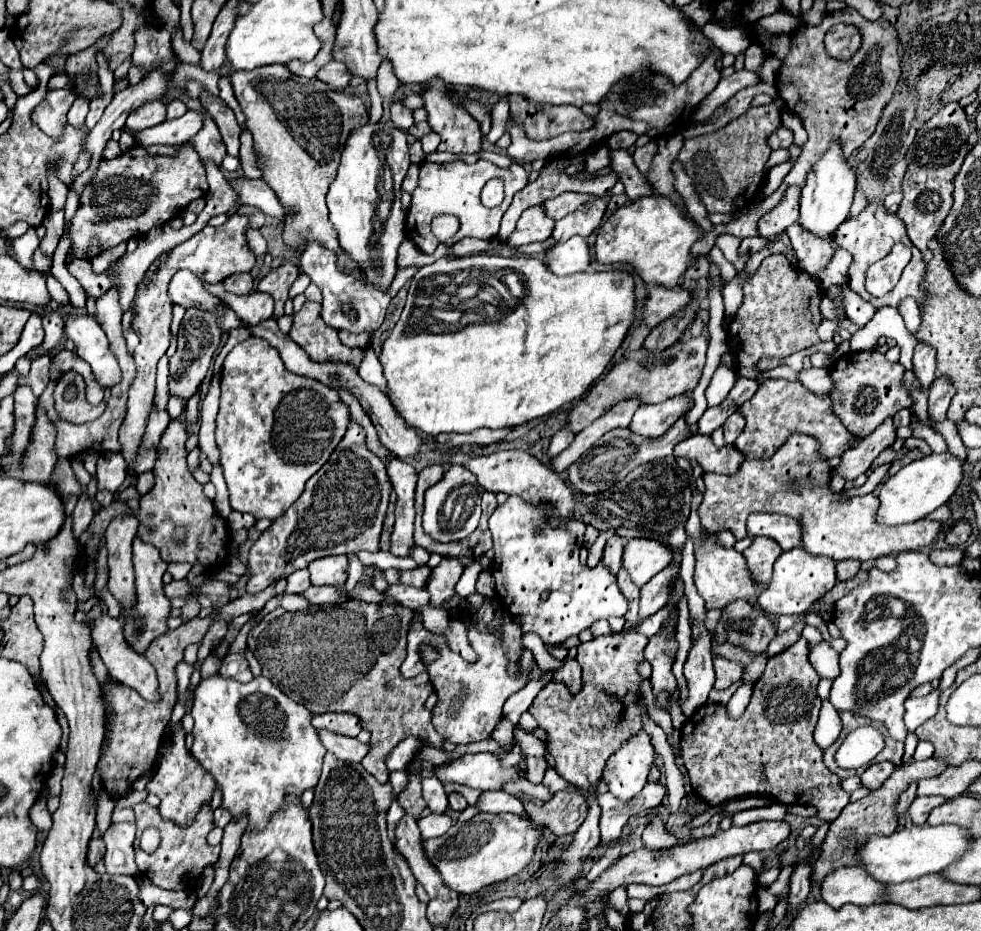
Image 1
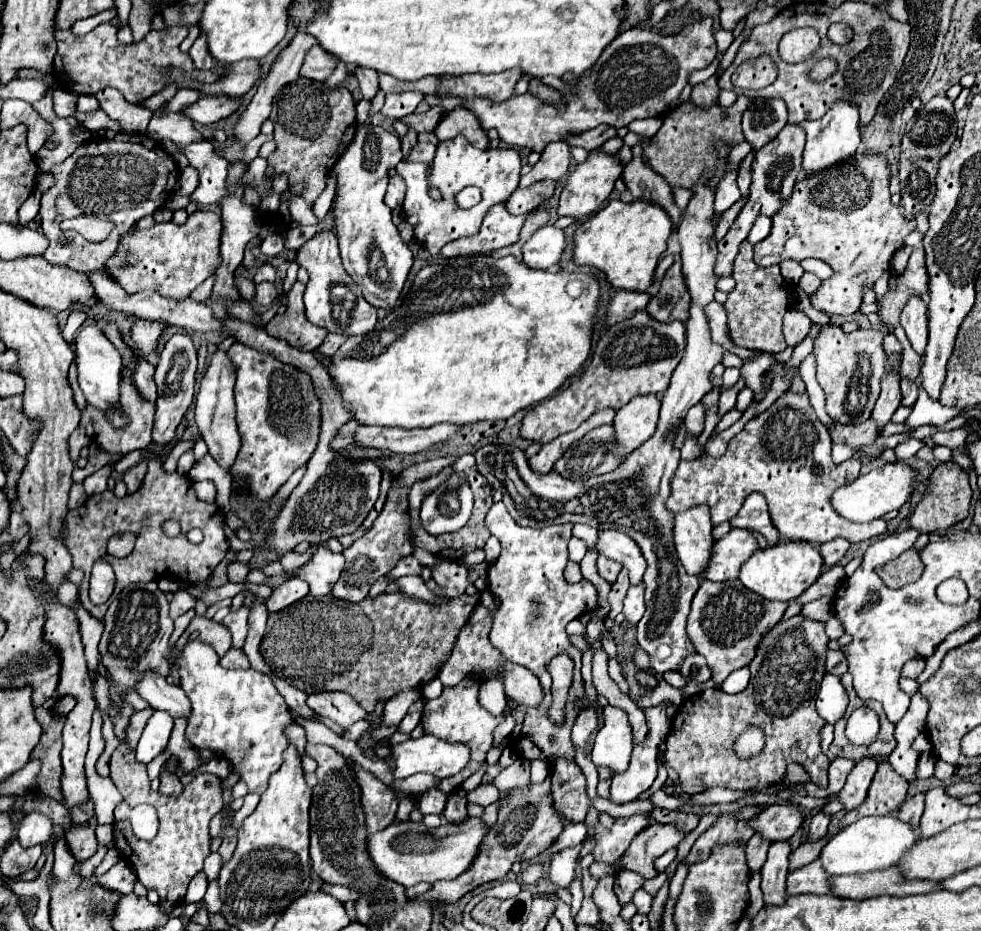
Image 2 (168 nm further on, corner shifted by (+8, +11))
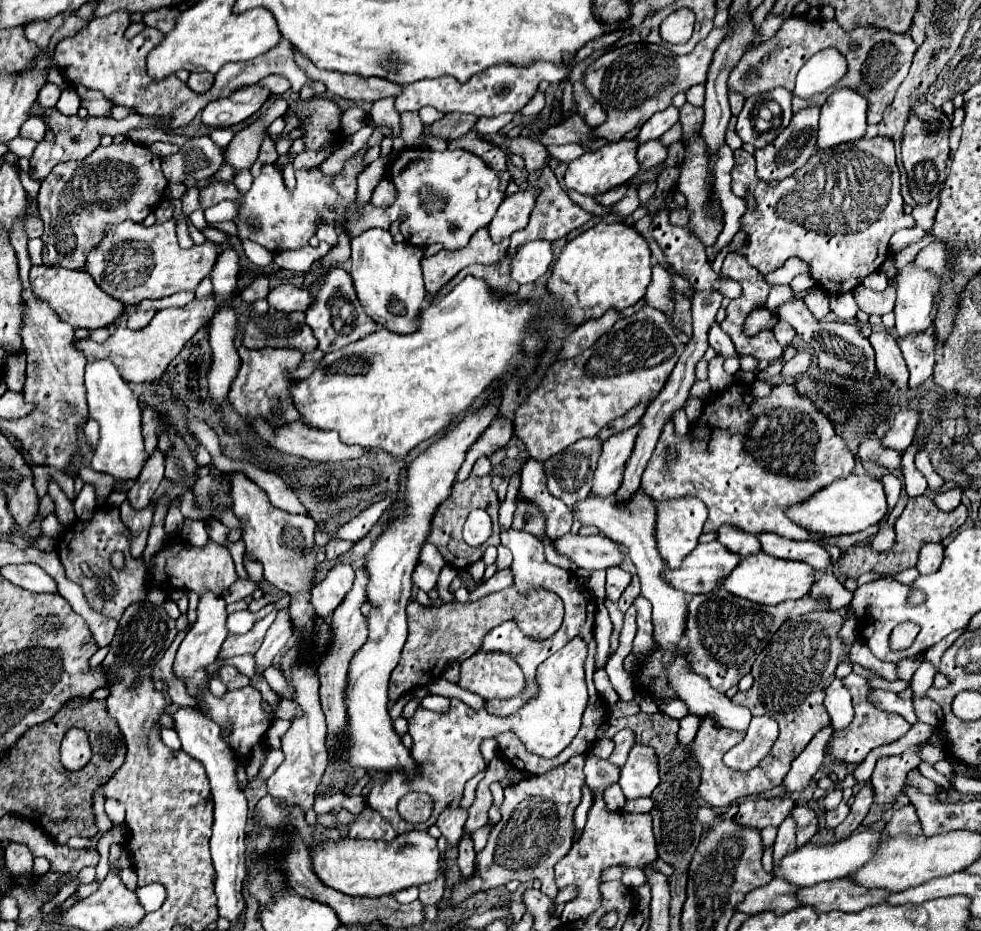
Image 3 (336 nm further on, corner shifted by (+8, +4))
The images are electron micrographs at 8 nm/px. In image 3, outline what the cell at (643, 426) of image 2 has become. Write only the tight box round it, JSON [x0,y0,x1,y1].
[591,423,641,495]

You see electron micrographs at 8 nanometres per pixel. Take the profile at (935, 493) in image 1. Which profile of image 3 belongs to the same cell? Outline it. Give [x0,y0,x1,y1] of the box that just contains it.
[789,475,887,535]

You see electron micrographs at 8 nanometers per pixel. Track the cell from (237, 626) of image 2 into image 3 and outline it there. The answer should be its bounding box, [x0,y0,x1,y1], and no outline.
[219,613,275,659]

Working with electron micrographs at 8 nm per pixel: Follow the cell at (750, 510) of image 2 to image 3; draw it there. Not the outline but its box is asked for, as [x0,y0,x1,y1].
[717,525,761,557]

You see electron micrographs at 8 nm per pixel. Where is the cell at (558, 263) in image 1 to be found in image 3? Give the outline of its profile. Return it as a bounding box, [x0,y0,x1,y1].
[511,241,553,283]

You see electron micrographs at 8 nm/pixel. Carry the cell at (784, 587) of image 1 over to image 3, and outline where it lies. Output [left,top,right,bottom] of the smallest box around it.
[721,553,815,605]

